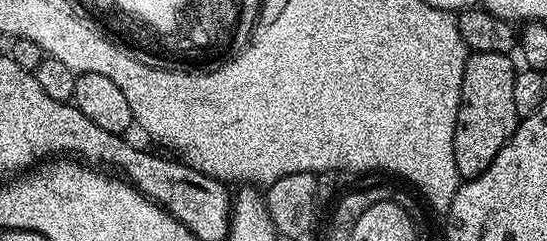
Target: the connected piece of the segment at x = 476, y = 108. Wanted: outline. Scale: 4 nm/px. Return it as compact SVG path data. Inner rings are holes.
M496 52L471 53L466 60L462 99L452 140L452 156L456 156L459 179L475 178L496 160L496 152L508 144L520 121L515 107L513 80L516 73L515 59Z

